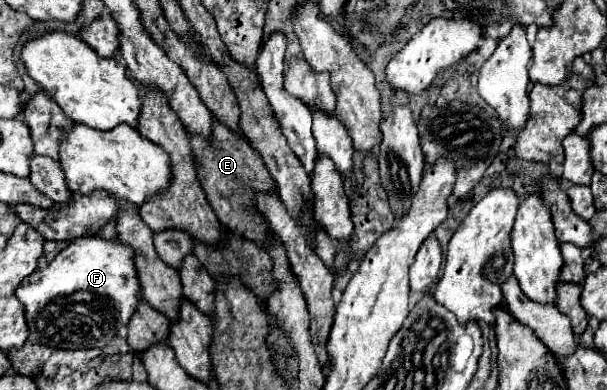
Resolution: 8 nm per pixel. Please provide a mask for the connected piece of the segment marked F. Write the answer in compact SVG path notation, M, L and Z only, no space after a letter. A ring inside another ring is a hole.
M84 235L74 239L66 249L62 249L46 269L36 269L28 275L16 289L16 297L26 307L26 319L32 339L40 339L44 345L58 347L104 347L112 337L128 325L130 317L136 313L140 301L140 281L134 265L134 251L128 245L120 245L116 239L106 241L96 235Z

